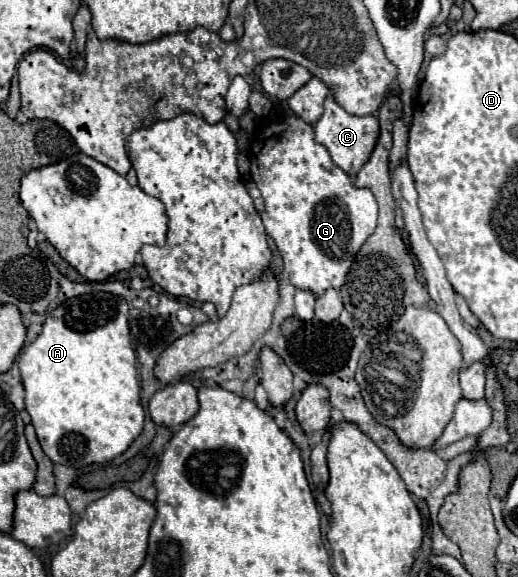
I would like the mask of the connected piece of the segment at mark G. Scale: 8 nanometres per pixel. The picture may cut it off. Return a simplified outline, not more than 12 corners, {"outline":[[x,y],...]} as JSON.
{"outline":[[296,116],[264,126],[250,172],[288,280],[322,296],[376,230]]}

